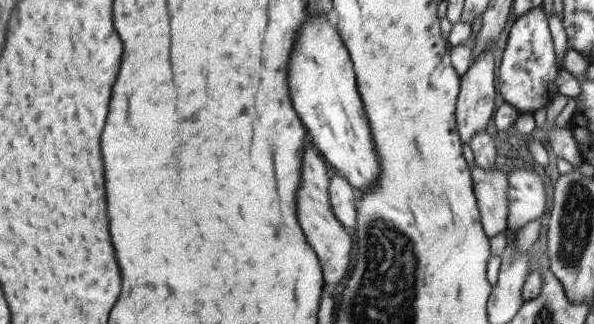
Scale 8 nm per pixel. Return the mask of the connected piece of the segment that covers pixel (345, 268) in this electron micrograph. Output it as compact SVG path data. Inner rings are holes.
M311 142L302 147L300 167L300 182L296 191L296 218L307 244L315 252L321 266L324 283L334 287L343 281L343 277L349 273L349 261L351 255L349 249L353 243L353 235L335 219L328 200L328 175L323 159L317 154Z

